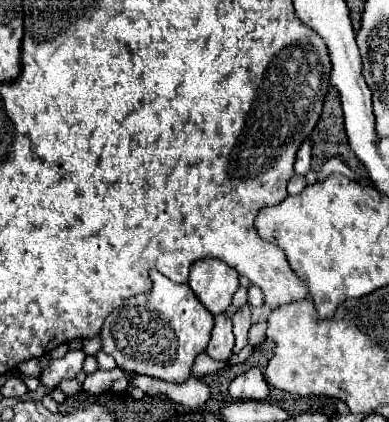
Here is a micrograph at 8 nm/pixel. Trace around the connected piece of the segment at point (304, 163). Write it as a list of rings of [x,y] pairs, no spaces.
[[[306,140],[306,142],[300,146],[298,156],[296,156],[294,170],[296,170],[296,174],[302,174],[302,176],[310,172],[310,140]]]

